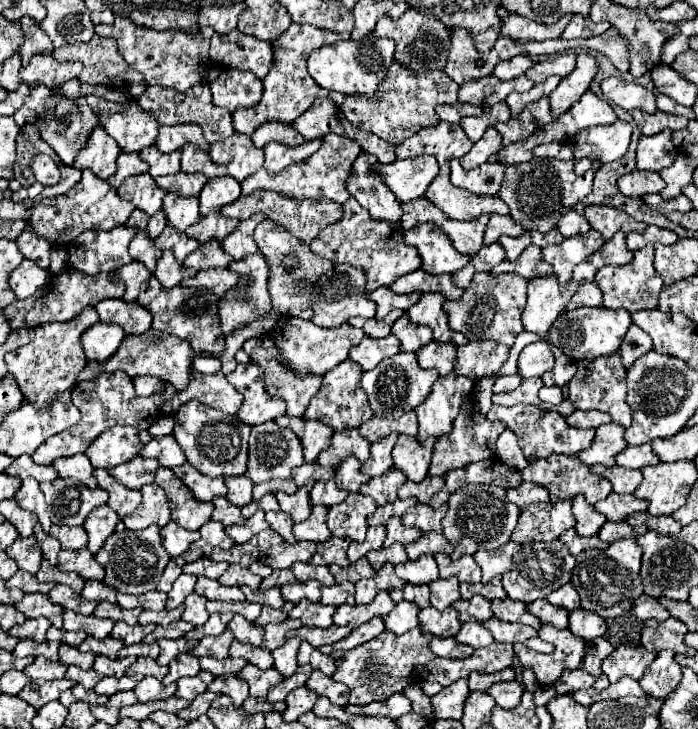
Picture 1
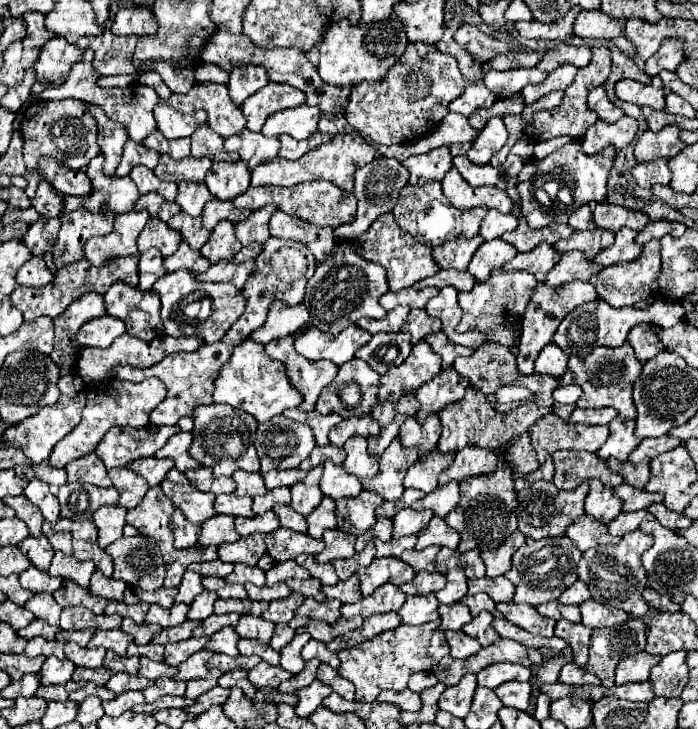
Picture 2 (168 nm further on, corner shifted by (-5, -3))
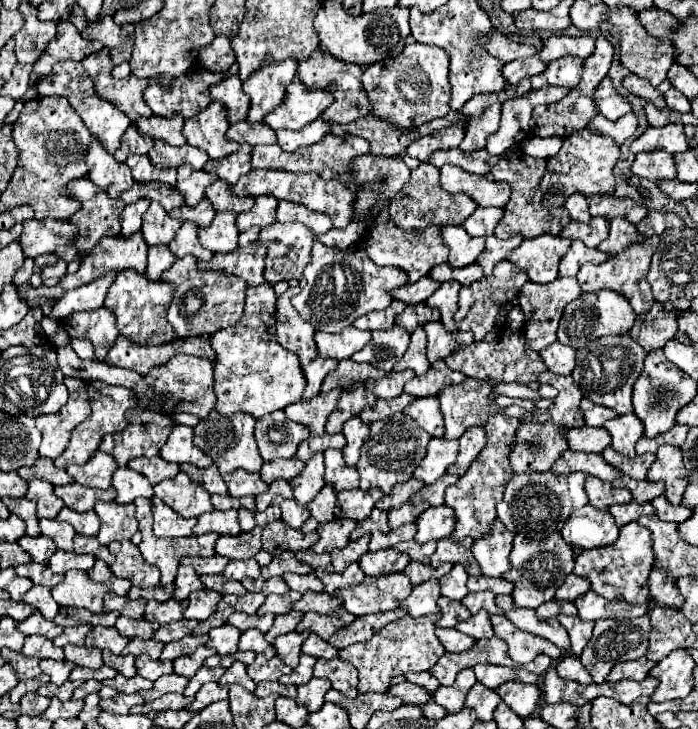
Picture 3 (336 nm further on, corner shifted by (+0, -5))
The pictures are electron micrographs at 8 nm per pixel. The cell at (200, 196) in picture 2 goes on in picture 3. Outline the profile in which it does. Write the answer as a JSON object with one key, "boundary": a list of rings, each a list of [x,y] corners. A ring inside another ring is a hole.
{"boundary":[[[180,165],[178,169],[178,181],[176,187],[184,195],[186,205],[198,205],[204,197],[204,189],[216,181],[218,177],[212,177],[212,173],[204,173],[202,169],[192,169],[190,165]]]}

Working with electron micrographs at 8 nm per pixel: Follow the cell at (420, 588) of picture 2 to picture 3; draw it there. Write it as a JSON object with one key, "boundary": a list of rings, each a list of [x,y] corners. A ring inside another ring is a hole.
{"boundary":[[[410,561],[410,565],[404,569],[404,575],[412,581],[412,585],[420,585],[432,577],[440,579],[444,575],[448,575],[452,569],[452,563],[448,565],[440,565],[438,569],[432,569],[430,565],[420,565],[420,561]]]}

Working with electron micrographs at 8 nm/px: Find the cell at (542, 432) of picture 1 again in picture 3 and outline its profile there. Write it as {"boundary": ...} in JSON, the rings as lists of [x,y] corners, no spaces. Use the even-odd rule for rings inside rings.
{"boundary":[[[576,427],[564,433],[568,437],[568,445],[572,451],[586,451],[586,453],[602,453],[610,443],[610,433],[604,427]]]}

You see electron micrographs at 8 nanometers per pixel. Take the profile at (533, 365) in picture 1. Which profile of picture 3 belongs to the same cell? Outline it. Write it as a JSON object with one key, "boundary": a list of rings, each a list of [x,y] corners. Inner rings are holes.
{"boundary":[[[560,341],[552,343],[548,349],[540,351],[546,367],[556,375],[570,375],[574,369],[574,349],[570,345],[562,345]]]}

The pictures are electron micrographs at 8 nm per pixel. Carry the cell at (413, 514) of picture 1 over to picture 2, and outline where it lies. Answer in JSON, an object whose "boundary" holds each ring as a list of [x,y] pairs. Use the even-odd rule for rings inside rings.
{"boundary":[[[449,481],[447,485],[437,487],[433,493],[425,495],[417,503],[413,503],[411,507],[415,511],[431,509],[433,515],[443,519],[449,511],[453,511],[453,507],[457,507],[457,503],[459,503],[459,483],[457,481]]]}

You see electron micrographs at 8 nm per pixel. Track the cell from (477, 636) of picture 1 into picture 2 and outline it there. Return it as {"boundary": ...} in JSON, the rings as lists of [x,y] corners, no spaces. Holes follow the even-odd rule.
{"boundary":[[[481,611],[477,617],[473,617],[471,623],[467,623],[467,625],[463,627],[463,631],[465,631],[467,635],[475,637],[475,639],[481,643],[481,647],[489,647],[489,645],[495,643],[497,637],[499,637],[499,635],[495,633],[495,629],[491,627],[491,621],[493,621],[493,615],[487,613],[487,611]]]}

